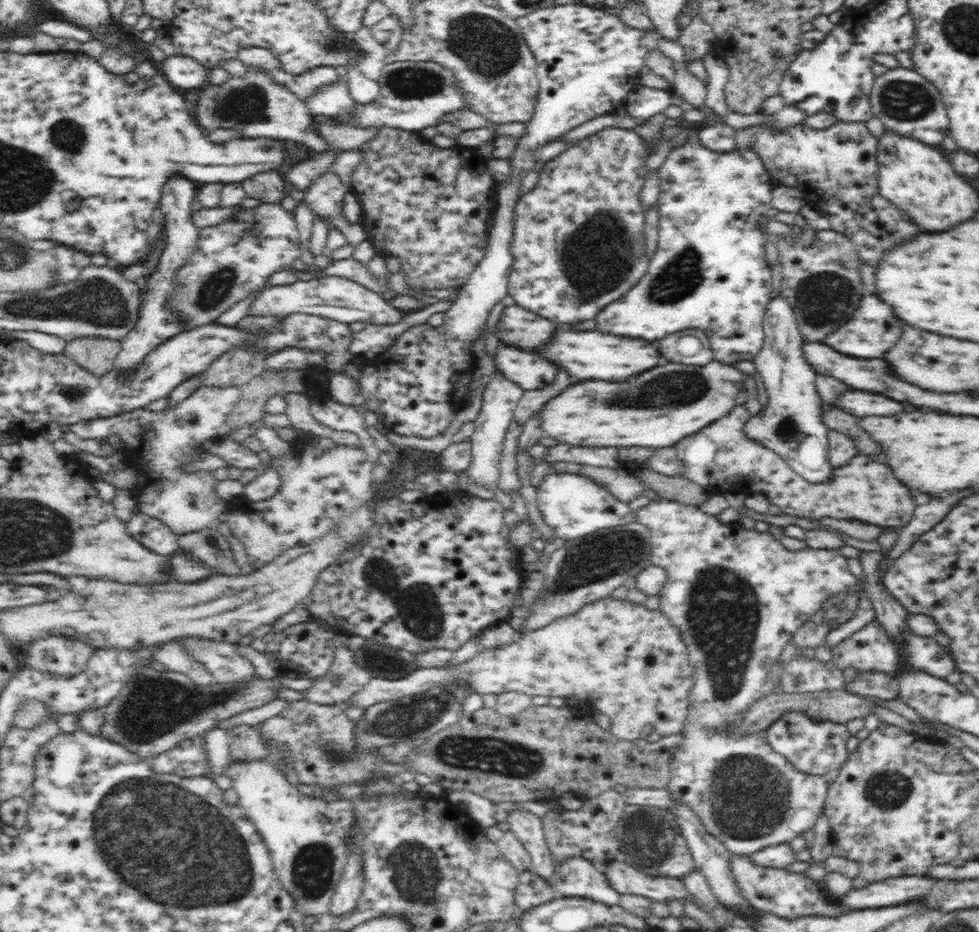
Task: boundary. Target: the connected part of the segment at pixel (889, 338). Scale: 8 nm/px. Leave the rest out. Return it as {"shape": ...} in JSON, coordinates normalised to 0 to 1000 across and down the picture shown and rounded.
{"shape":[[[883,318],[880,326],[876,328],[876,335],[872,335],[868,345],[864,345],[854,356],[846,358],[842,367],[846,371],[850,371],[852,376],[864,380],[864,382],[901,384],[903,378],[907,378],[917,367],[919,358],[921,358],[921,352],[919,352],[919,345],[913,341],[911,330],[907,326],[903,326],[899,320],[895,320],[895,318]]]}

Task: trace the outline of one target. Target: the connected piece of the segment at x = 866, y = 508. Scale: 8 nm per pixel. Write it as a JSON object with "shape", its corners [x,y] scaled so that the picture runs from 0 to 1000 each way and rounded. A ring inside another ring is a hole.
{"shape":[[[756,431],[742,446],[692,474],[688,479],[692,494],[698,500],[695,510],[723,524],[725,530],[742,526],[779,529],[807,554],[828,558],[880,558],[895,564],[915,567],[923,565],[932,558],[941,536],[896,489],[874,487],[866,498],[851,502],[846,517],[828,519],[815,511],[796,487],[762,467],[760,459],[765,448],[759,431]]]}

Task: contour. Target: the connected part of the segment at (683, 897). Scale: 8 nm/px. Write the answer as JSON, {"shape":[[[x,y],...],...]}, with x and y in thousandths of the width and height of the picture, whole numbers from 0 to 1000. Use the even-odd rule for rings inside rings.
{"shape":[[[623,924],[614,930],[619,944],[634,960],[657,961],[665,965],[669,970],[688,964],[698,968],[706,967],[697,942],[662,939],[638,924]]]}

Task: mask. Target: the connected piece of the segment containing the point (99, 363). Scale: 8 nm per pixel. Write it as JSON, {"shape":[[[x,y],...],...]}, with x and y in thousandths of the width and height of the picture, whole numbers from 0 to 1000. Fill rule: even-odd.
{"shape":[[[84,361],[78,365],[67,365],[65,380],[94,401],[104,403],[114,397],[123,374],[123,365]]]}

